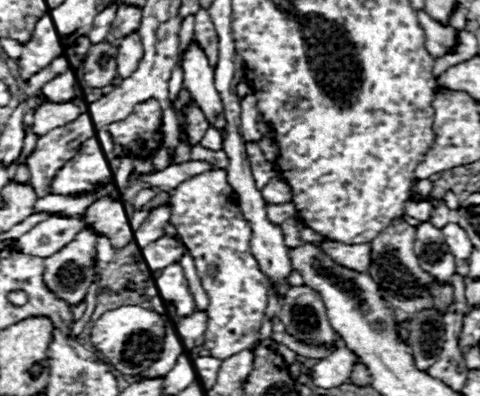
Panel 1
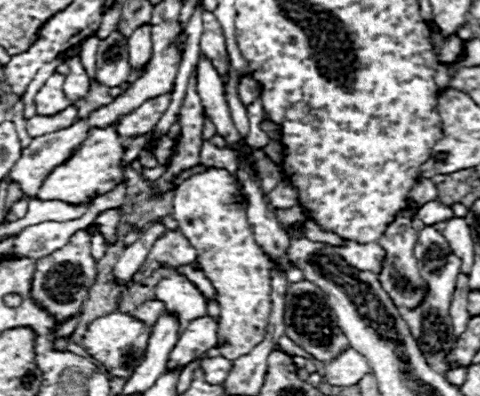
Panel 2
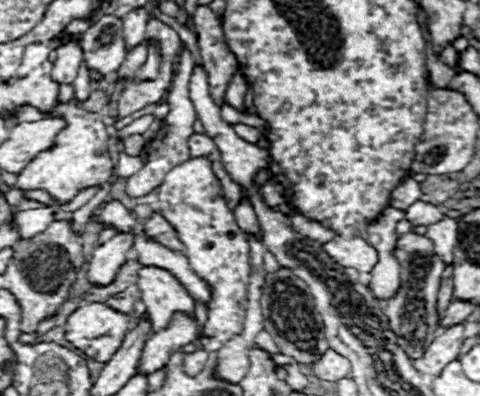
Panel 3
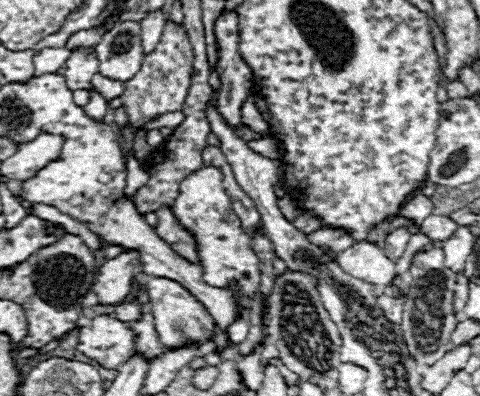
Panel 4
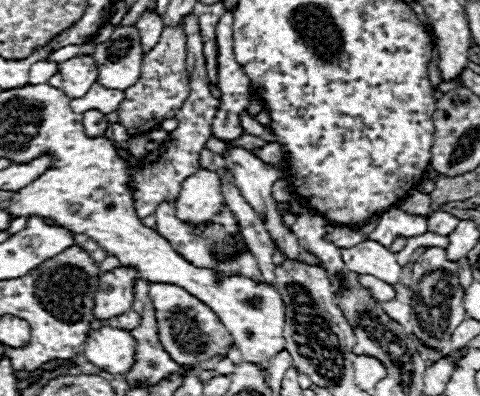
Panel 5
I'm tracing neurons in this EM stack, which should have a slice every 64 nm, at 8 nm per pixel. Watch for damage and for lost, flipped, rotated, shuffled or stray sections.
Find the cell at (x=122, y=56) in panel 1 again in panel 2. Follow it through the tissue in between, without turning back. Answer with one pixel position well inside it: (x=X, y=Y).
(x=140, y=44)

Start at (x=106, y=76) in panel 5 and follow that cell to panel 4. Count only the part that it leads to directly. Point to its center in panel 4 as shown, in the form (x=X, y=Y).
(x=119, y=54)

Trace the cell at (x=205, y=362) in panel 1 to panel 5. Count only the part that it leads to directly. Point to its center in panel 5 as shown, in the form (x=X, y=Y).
(x=217, y=387)

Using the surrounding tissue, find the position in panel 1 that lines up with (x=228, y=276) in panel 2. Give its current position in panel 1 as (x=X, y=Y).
(x=220, y=279)

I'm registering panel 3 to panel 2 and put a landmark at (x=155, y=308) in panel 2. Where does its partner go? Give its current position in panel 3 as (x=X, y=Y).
(x=136, y=295)

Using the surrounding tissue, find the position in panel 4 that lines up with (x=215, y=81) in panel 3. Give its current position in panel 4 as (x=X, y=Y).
(x=228, y=90)

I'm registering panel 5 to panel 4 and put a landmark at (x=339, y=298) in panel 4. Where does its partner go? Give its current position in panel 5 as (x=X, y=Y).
(x=344, y=294)

